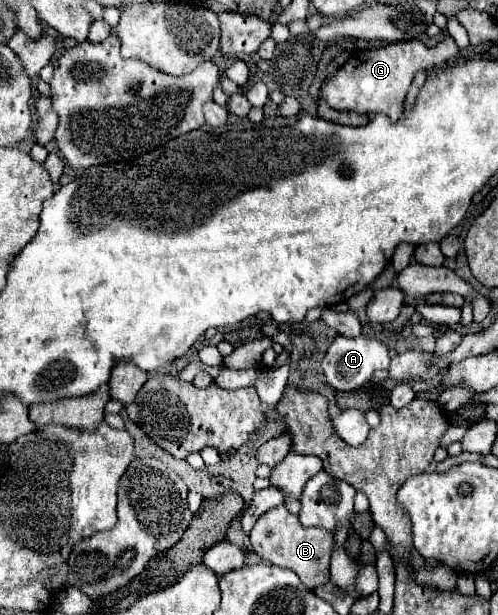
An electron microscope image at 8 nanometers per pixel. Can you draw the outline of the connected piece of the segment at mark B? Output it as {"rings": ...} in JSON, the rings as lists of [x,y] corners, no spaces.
{"rings":[[[279,504],[267,510],[263,516],[259,516],[249,538],[251,538],[253,552],[257,552],[269,564],[293,570],[305,588],[313,590],[315,586],[329,582],[329,558],[333,548],[333,534],[327,532],[325,528],[301,526],[297,516],[291,514],[285,508],[285,504]]]}

